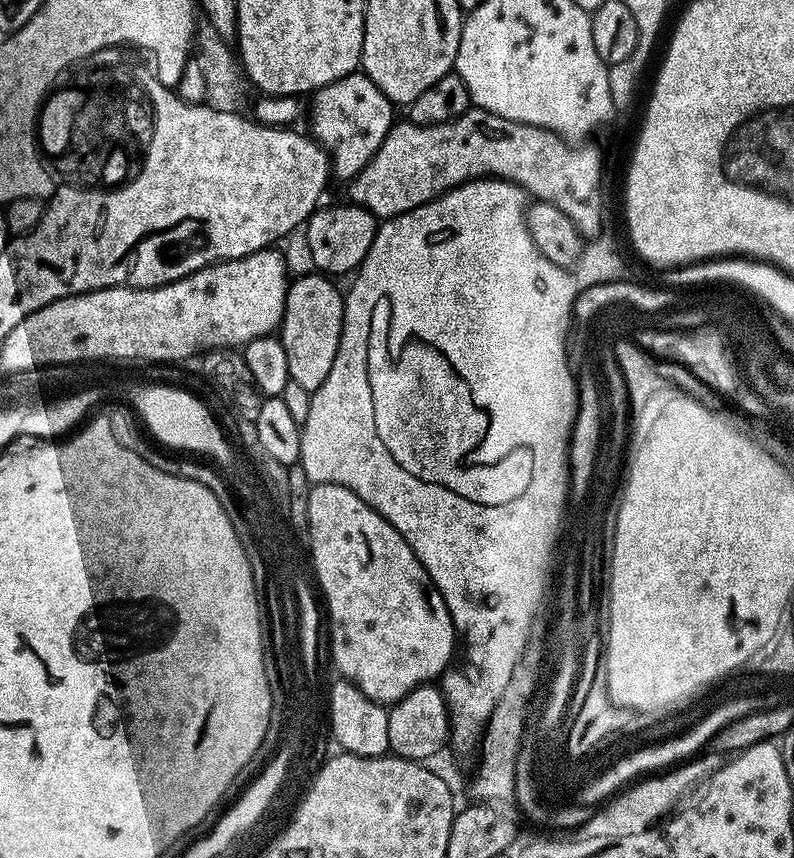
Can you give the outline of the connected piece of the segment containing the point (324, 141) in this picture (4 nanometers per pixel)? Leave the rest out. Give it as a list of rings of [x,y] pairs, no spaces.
[[[355,72],[327,84],[313,93],[312,100],[314,114],[310,132],[313,139],[323,145],[330,156],[336,152],[348,152],[348,164],[356,164],[356,160],[360,160],[360,166],[364,169],[376,153],[368,152],[368,144],[364,144],[364,140],[368,140],[368,132],[376,132],[380,116],[395,123],[396,108],[392,101],[363,72]]]

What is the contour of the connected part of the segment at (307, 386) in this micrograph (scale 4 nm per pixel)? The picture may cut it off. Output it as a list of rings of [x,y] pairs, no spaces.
[[[319,271],[291,281],[284,303],[284,318],[280,322],[278,338],[286,350],[288,378],[298,382],[303,390],[313,393],[326,382],[330,366],[334,366],[334,354],[338,354],[338,342],[344,325],[343,291],[336,289],[337,282]]]

